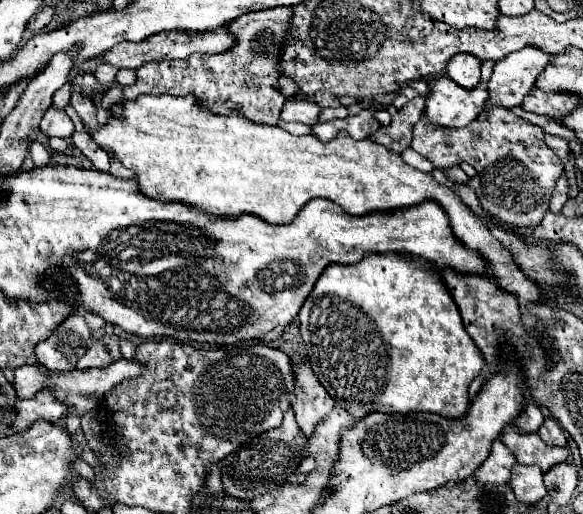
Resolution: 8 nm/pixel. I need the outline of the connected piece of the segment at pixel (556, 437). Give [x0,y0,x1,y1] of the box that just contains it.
[538,417,566,447]

